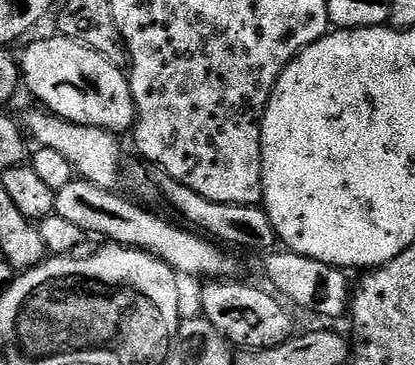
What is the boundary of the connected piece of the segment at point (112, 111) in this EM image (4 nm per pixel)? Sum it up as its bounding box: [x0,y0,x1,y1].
[20,34,134,134]

